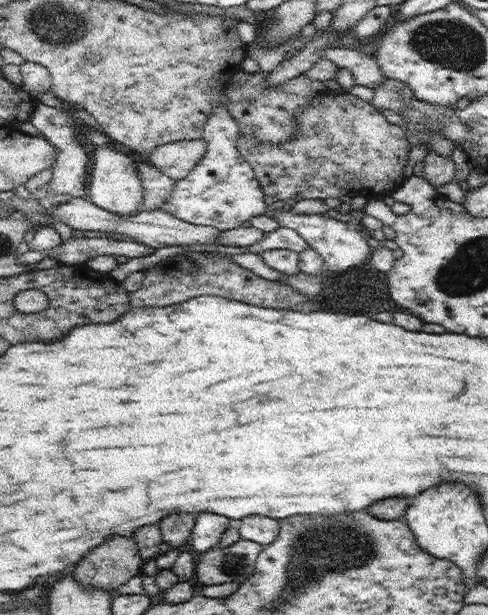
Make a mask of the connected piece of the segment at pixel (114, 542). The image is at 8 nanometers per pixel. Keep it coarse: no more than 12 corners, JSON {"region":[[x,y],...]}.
{"region":[[111,536],[73,568],[115,596],[141,574],[133,538]]}

